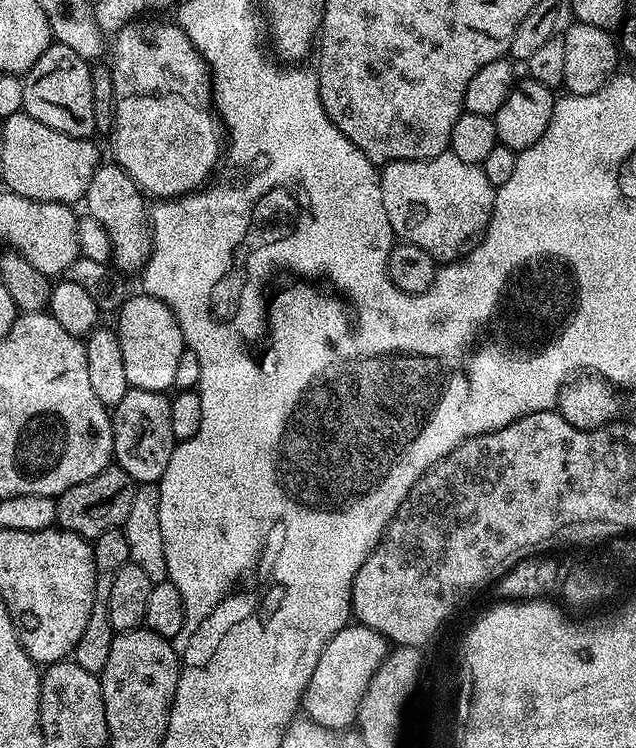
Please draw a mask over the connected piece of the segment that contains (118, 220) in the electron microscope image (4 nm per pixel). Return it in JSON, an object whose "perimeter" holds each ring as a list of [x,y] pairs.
{"perimeter":[[[104,162],[94,170],[94,178],[90,178],[86,197],[86,212],[110,234],[115,267],[125,273],[135,268],[136,271],[143,269],[152,253],[152,221],[149,205],[144,205],[144,200],[145,193],[134,183],[132,175],[119,164]]]}

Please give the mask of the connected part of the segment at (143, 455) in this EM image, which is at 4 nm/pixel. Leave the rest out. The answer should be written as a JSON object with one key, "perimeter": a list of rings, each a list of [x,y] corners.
{"perimeter":[[[129,387],[126,398],[118,402],[111,409],[112,417],[112,454],[115,463],[130,478],[136,481],[137,485],[155,484],[160,481],[166,470],[166,462],[170,462],[170,454],[174,454],[177,440],[174,438],[174,430],[170,426],[170,399],[165,393],[151,392],[141,388]]]}

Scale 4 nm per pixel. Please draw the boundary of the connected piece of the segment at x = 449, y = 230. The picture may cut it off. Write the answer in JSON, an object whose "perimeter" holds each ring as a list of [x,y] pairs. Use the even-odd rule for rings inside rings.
{"perimeter":[[[450,150],[429,160],[399,160],[383,165],[380,172],[382,203],[386,206],[386,218],[390,218],[393,233],[403,243],[422,246],[437,262],[462,260],[475,250],[484,238],[494,210],[496,189],[490,178],[486,178],[483,167],[470,162],[462,162]]]}

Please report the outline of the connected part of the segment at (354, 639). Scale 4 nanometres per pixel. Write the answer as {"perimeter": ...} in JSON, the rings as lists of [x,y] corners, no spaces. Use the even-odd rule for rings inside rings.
{"perimeter":[[[349,622],[345,628],[338,630],[338,634],[326,642],[326,650],[322,650],[322,658],[318,658],[314,674],[310,674],[302,701],[303,715],[318,726],[333,730],[347,729],[355,721],[362,694],[366,694],[366,686],[370,686],[370,678],[374,678],[389,651],[389,641],[365,624]]]}

